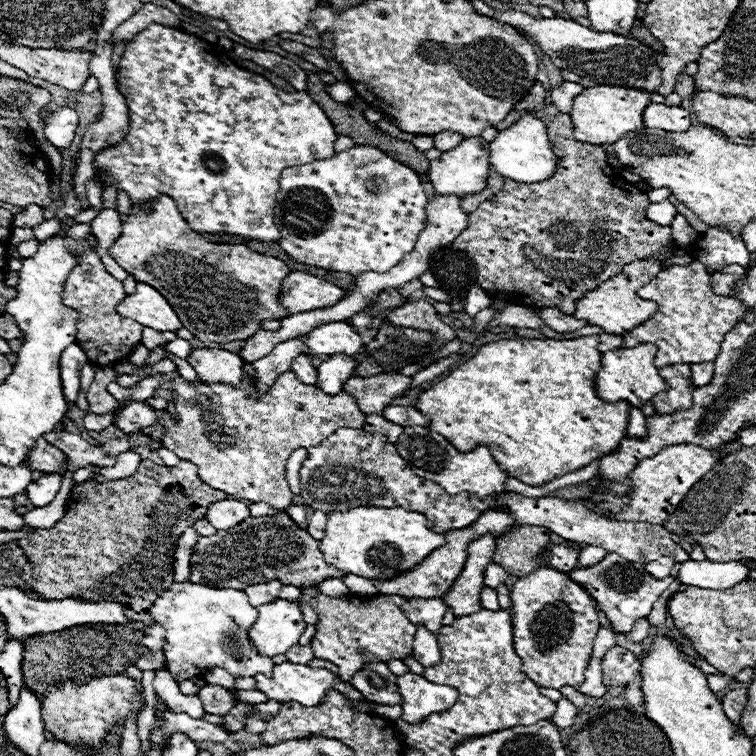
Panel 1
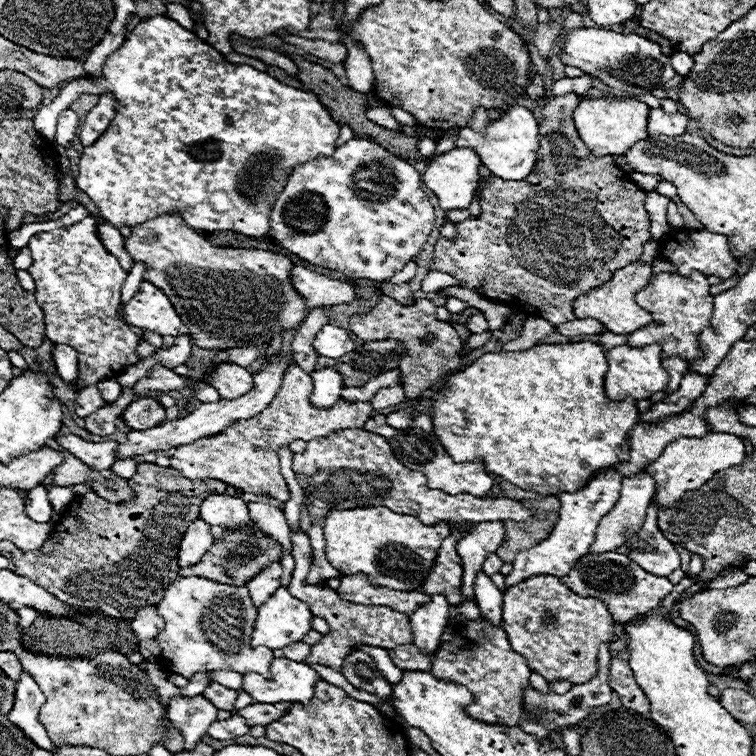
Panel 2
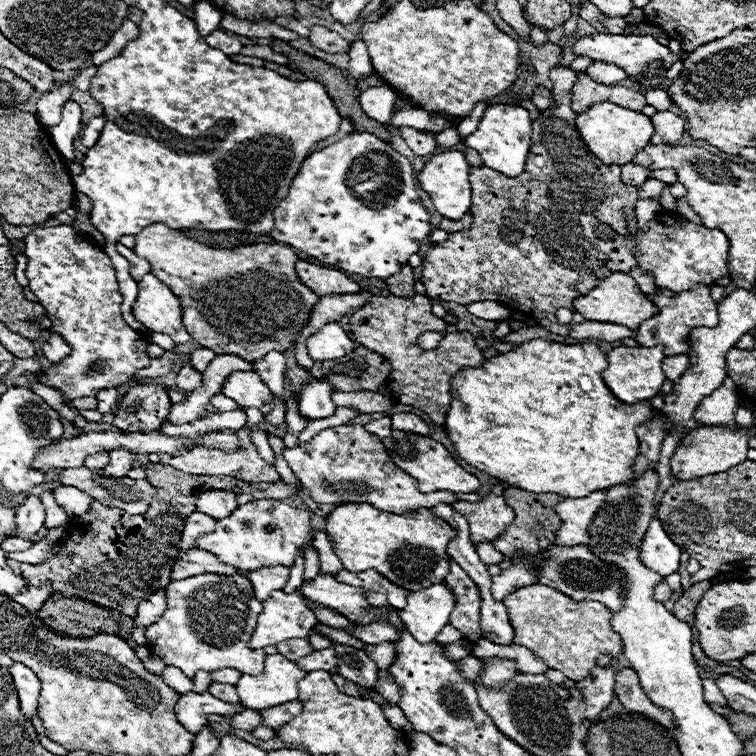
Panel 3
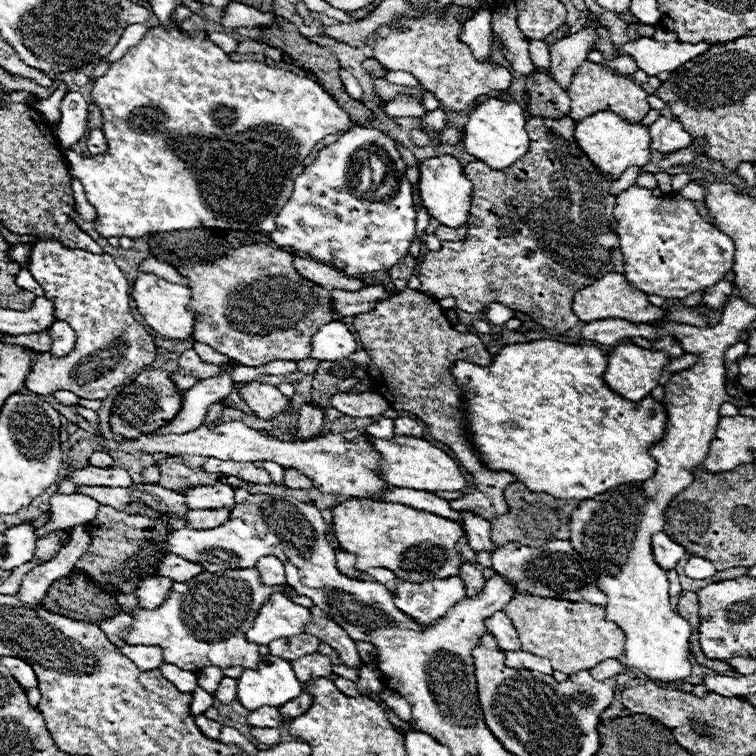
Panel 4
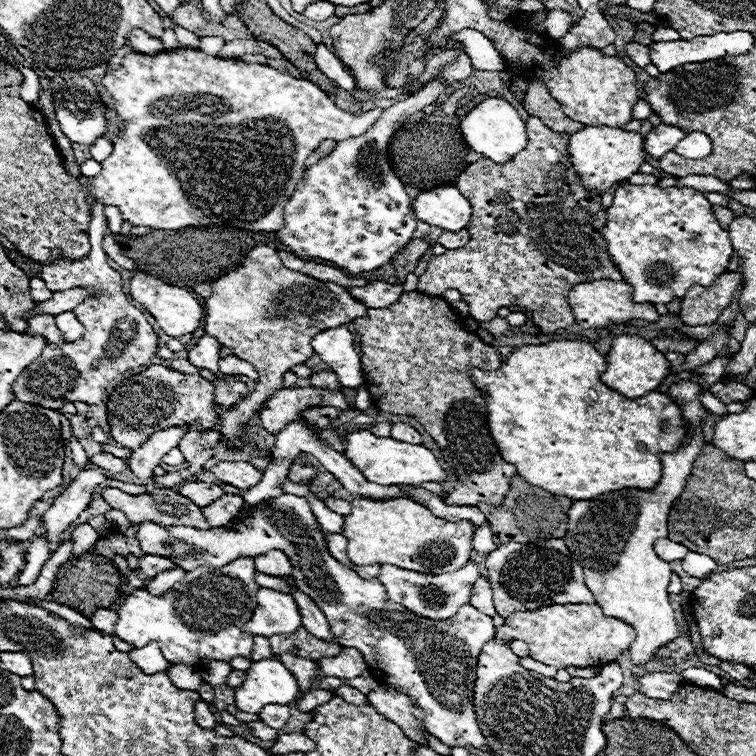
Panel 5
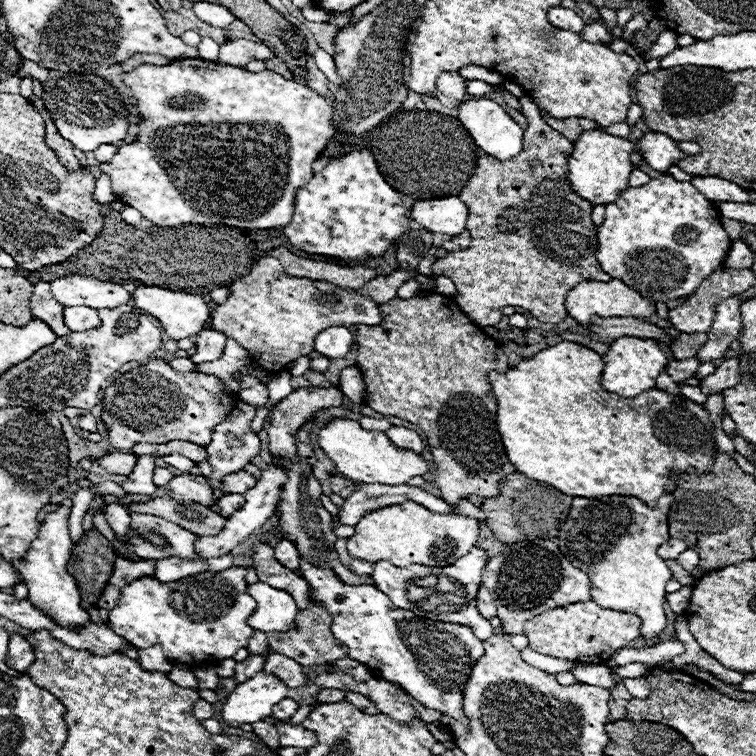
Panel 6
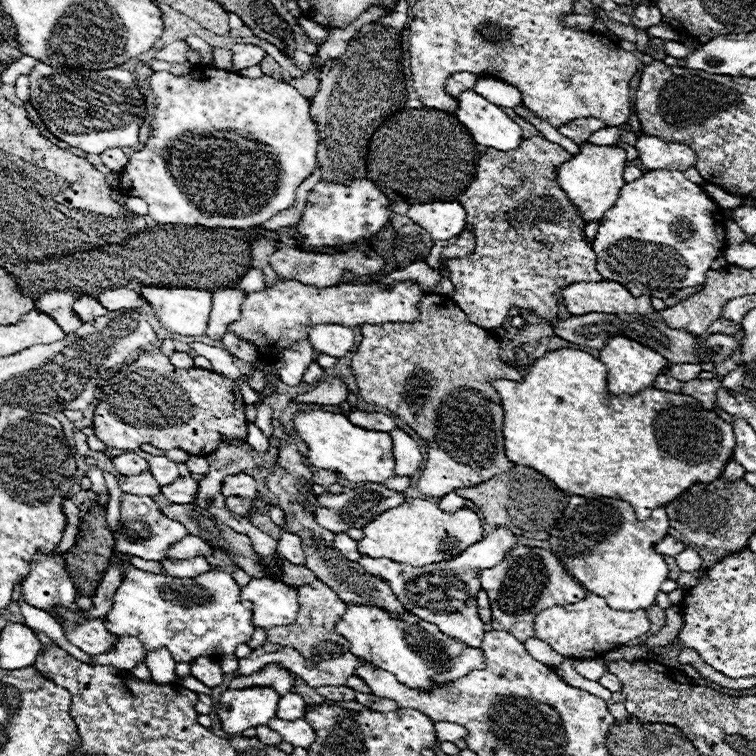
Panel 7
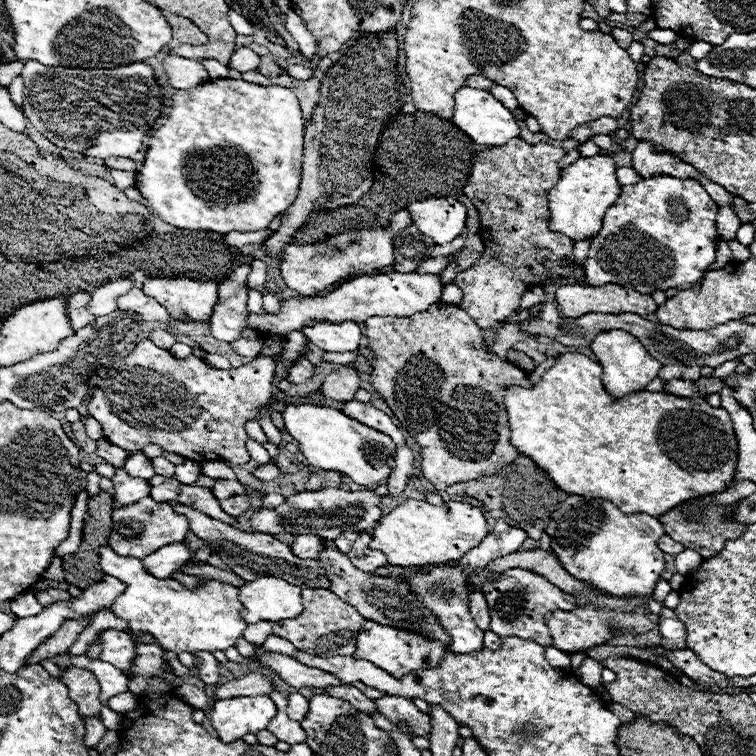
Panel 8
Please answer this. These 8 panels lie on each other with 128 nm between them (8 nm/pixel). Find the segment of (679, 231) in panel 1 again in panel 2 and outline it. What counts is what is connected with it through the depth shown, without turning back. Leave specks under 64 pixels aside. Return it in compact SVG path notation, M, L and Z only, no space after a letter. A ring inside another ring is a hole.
M670 202L670 206L668 206L668 222L670 222L670 226L672 226L674 230L684 230L682 216L678 214L678 210L676 210L676 204L674 204L674 202Z

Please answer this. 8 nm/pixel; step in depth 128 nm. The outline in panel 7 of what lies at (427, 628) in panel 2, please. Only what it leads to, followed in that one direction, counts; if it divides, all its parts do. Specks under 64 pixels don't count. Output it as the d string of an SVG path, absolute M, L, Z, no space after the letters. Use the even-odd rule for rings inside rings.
M494 528L490 536L472 544L460 556L444 564L426 564L420 568L414 568L408 564L396 564L388 558L362 556L360 566L368 568L372 576L380 576L380 580L384 580L392 588L394 596L408 612L416 614L426 622L436 624L444 634L454 636L460 642L476 648L482 644L484 632L486 632L484 622L480 620L478 608L476 608L476 594L480 590L480 580L478 580L480 570L492 568L494 564L504 560L514 540L516 536L508 528ZM528 638L524 642L524 648L528 654L532 654L536 660L540 660L542 664L548 664L548 666L558 666L560 662L564 662L564 656L562 654L556 654L548 644L536 640L536 638Z

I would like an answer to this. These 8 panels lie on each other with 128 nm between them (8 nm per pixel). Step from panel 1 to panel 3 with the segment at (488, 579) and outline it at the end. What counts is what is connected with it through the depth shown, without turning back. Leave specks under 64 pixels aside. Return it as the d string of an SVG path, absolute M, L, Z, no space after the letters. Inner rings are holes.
M480 544L478 546L478 556L480 556L480 562L484 566L490 566L490 564L500 564L504 560L504 556L492 546L492 544Z

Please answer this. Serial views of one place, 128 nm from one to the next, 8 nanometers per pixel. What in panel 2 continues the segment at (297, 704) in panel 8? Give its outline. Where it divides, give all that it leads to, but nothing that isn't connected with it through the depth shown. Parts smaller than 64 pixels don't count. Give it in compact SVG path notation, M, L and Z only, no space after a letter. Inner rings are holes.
M232 714L232 718L228 718L228 720L224 720L224 722L218 722L218 720L212 722L212 724L208 726L206 734L208 734L210 738L214 738L214 740L232 740L232 738L236 738L236 736L248 734L248 730L250 730L250 726L246 726L244 718Z

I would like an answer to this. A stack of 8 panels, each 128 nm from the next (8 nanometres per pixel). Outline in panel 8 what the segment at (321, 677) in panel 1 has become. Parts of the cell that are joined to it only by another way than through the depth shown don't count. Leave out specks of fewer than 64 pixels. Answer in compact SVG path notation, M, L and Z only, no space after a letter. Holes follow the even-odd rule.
M268 694L238 696L216 700L210 712L212 728L220 740L234 742L248 732L260 732L268 728L268 722L276 716L276 704Z

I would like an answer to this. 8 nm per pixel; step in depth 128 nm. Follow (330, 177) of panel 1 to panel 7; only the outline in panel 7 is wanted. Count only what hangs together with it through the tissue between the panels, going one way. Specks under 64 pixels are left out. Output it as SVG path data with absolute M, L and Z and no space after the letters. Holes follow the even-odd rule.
M456 72L456 74L452 74L452 76L446 80L446 84L444 84L446 94L450 94L454 100L458 100L458 96L460 96L462 92L474 88L476 80L478 80L476 74L470 74L470 72ZM368 176L352 178L348 184L318 182L308 192L302 218L296 224L296 238L310 248L342 248L364 242L382 232L392 218L392 204Z

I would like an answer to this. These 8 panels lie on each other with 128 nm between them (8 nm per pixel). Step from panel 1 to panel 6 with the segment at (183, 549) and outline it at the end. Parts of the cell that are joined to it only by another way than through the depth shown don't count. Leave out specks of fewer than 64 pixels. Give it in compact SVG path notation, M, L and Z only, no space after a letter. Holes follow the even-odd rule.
M224 494L218 502L216 502L216 506L214 506L214 510L216 510L216 514L220 514L220 516L224 516L224 518L228 518L228 516L232 516L236 510L240 510L242 506L244 506L244 496L242 494Z

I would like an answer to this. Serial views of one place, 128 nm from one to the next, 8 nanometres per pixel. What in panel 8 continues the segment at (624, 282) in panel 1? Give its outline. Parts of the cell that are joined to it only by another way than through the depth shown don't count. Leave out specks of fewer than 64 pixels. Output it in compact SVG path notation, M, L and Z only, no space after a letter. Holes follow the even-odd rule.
M618 284L558 286L556 304L564 316L582 316L588 312L636 312L640 316L646 316L656 312L658 308L652 296Z

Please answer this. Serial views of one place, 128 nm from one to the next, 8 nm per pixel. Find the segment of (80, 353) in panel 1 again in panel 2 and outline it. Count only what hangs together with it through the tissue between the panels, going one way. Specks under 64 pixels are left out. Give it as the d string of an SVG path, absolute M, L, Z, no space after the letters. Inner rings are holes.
M54 344L52 346L52 358L56 362L56 370L58 370L60 378L66 384L72 384L78 376L78 354L76 354L76 350L66 346L66 344Z

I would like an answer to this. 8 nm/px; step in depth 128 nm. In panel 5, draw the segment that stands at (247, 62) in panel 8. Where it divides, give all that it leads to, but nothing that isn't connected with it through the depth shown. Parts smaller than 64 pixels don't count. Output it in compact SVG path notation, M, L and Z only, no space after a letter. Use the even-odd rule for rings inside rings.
M230 40L226 42L226 46L218 52L218 56L224 56L224 58L238 58L242 54L264 54L266 58L278 58L282 56L278 48L266 44L266 42L260 42L260 40Z

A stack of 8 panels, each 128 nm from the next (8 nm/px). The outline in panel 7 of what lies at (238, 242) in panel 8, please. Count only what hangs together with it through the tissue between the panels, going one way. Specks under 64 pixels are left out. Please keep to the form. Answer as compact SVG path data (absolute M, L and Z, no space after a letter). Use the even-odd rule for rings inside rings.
M316 167L312 174L299 185L296 190L296 196L293 206L288 210L276 214L272 220L268 220L266 224L262 224L264 230L278 230L284 226L293 226L297 224L301 218L302 210L306 205L306 196L310 190L321 180L321 169Z

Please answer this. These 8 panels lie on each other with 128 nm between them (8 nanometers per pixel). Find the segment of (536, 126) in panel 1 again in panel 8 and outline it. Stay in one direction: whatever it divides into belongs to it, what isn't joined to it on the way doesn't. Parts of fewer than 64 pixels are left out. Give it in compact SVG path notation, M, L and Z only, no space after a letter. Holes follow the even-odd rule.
M460 88L454 96L454 116L452 122L466 132L476 144L488 144L488 146L504 146L508 140L520 136L520 126L516 124L516 118L508 108L504 108L490 92L478 90L478 88Z

